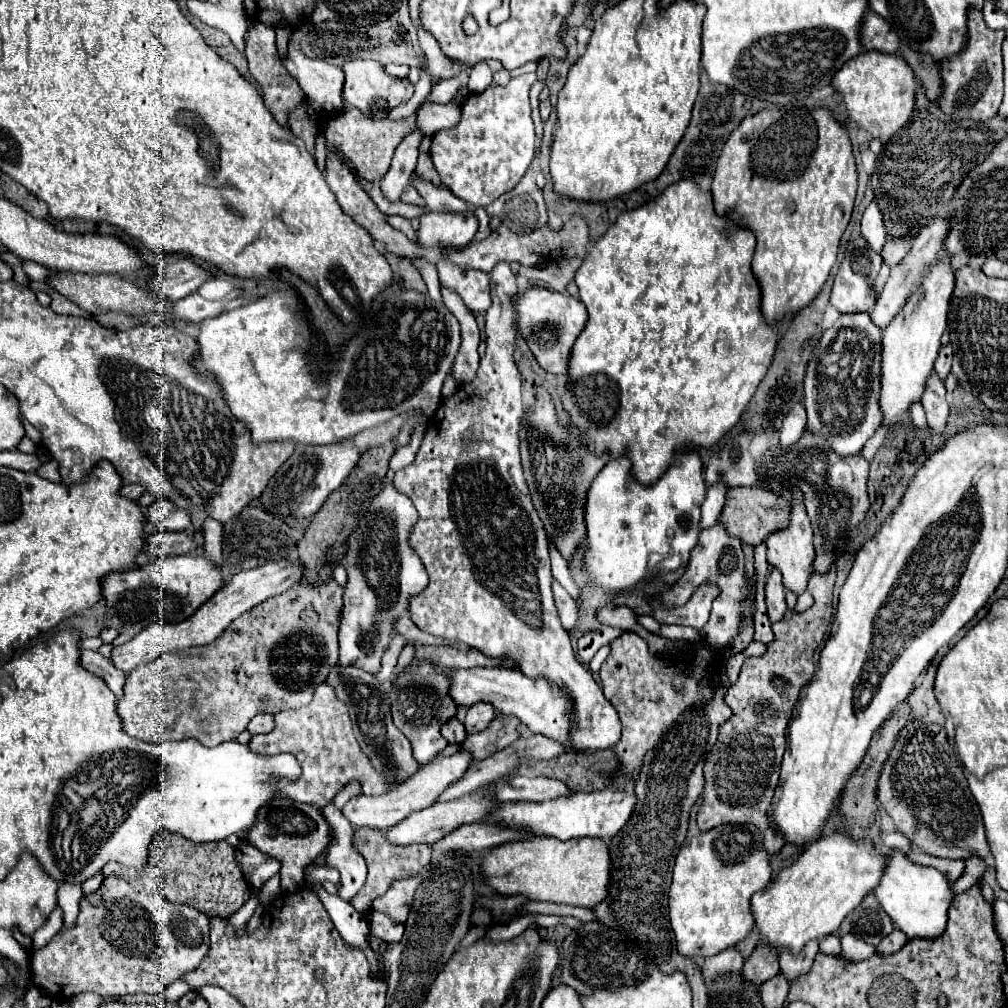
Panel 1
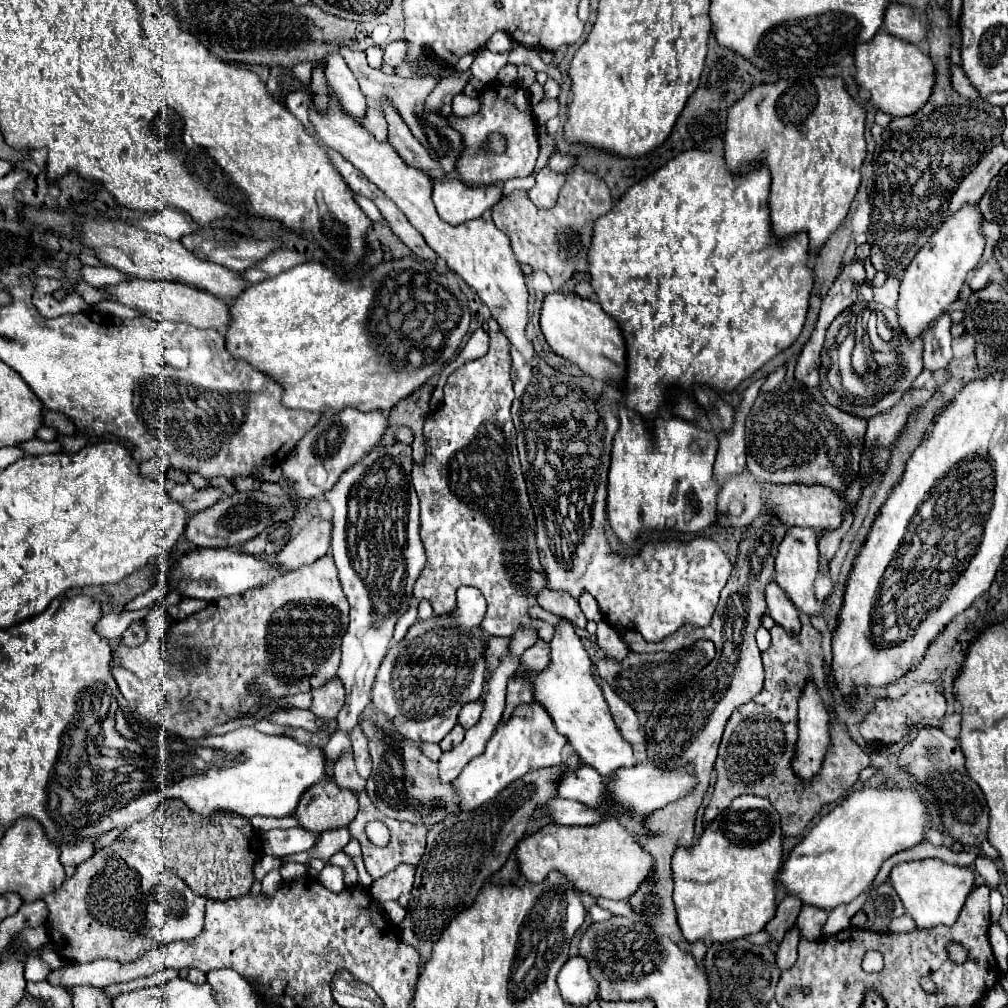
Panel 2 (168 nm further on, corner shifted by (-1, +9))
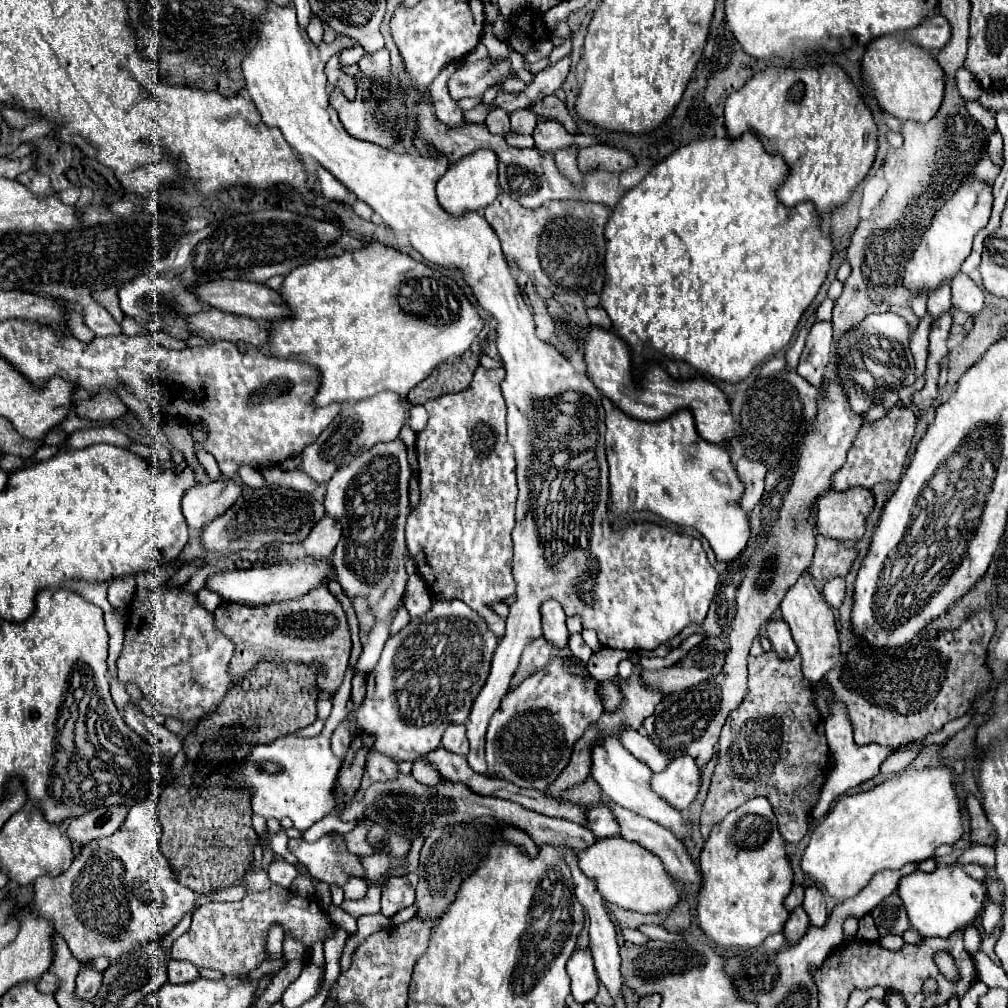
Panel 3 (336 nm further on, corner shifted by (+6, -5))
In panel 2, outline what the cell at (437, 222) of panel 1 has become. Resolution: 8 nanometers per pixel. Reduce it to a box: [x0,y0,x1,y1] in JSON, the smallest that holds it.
[432,176,502,226]

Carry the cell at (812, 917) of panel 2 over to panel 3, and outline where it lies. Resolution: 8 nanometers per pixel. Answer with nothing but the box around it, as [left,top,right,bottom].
[803,886,827,926]

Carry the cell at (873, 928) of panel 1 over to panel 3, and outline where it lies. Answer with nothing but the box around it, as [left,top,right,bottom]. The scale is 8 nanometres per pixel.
[871,892,909,936]

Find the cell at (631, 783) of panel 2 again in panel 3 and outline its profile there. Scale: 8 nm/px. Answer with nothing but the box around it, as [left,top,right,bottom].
[651,756,699,812]

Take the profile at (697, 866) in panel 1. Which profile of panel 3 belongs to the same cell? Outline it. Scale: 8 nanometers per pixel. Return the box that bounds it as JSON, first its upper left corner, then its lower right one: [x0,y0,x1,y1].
[697,798,793,948]

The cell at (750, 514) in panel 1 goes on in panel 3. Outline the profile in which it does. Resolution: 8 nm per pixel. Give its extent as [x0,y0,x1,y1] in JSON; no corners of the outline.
[815,488,873,542]

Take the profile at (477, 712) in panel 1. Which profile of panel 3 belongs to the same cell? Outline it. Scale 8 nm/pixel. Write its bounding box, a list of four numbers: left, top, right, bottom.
[441,724,467,754]

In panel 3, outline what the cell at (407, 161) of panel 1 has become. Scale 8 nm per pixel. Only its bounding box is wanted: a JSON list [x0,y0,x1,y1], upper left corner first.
[449,60,511,100]

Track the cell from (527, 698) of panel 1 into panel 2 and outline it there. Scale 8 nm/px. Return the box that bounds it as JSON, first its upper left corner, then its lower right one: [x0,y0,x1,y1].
[530,618,638,778]

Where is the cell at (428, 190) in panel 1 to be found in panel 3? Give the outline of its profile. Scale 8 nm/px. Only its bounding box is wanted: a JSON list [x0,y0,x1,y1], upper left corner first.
[359,48,391,86]

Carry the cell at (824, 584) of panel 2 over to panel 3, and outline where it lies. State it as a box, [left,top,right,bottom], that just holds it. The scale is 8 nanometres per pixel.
[821,578,845,610]

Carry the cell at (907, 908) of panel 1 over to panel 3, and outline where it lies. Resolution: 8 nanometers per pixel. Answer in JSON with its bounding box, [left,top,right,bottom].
[897,864,985,938]

